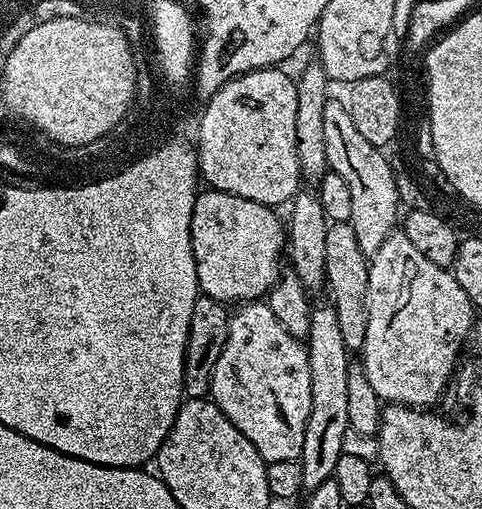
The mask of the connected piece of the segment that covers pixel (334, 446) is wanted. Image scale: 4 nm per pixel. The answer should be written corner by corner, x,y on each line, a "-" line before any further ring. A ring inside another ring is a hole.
331,303
316,305
310,315
310,331
306,338
310,363
310,419
306,419
306,439
302,439
300,466
304,489
318,487
334,475
334,466
344,453
342,439
349,429
349,412
346,411
347,373
350,351
342,343
342,331
338,327
338,315
334,315

